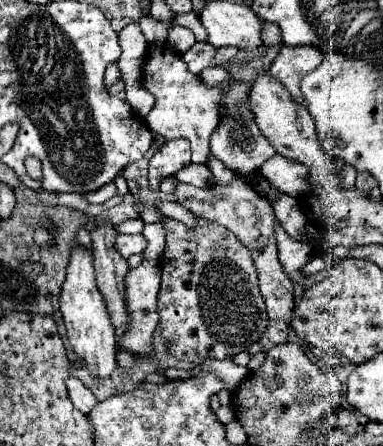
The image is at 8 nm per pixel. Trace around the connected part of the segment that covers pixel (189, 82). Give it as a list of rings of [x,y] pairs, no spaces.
[[[157,43],[149,45],[149,51],[145,55],[143,85],[155,97],[155,105],[151,113],[145,117],[149,127],[155,129],[165,139],[185,137],[191,143],[193,163],[205,163],[209,157],[209,137],[213,135],[217,123],[221,121],[223,97],[229,83],[213,87],[205,85],[205,81],[201,81],[199,75],[189,73],[181,53],[177,53],[167,43]]]

